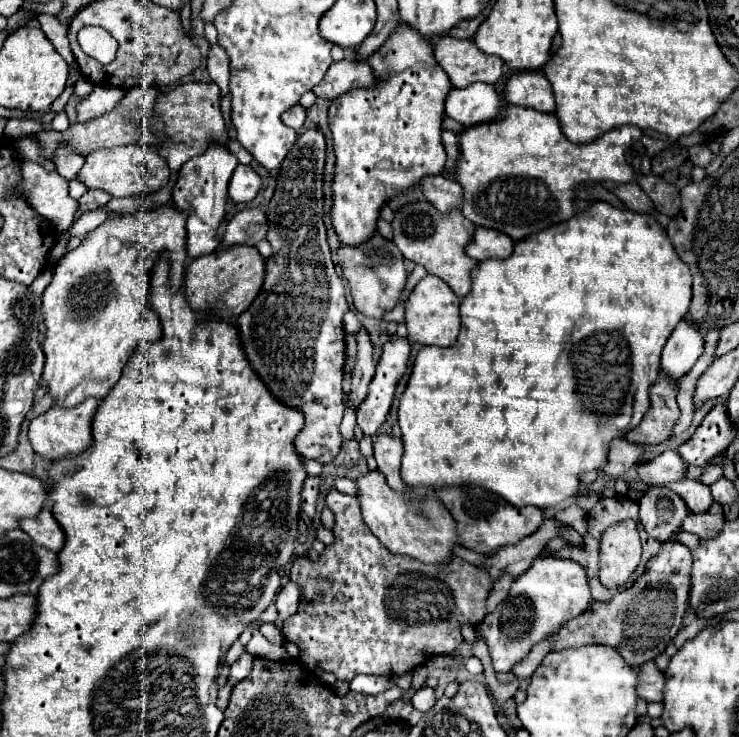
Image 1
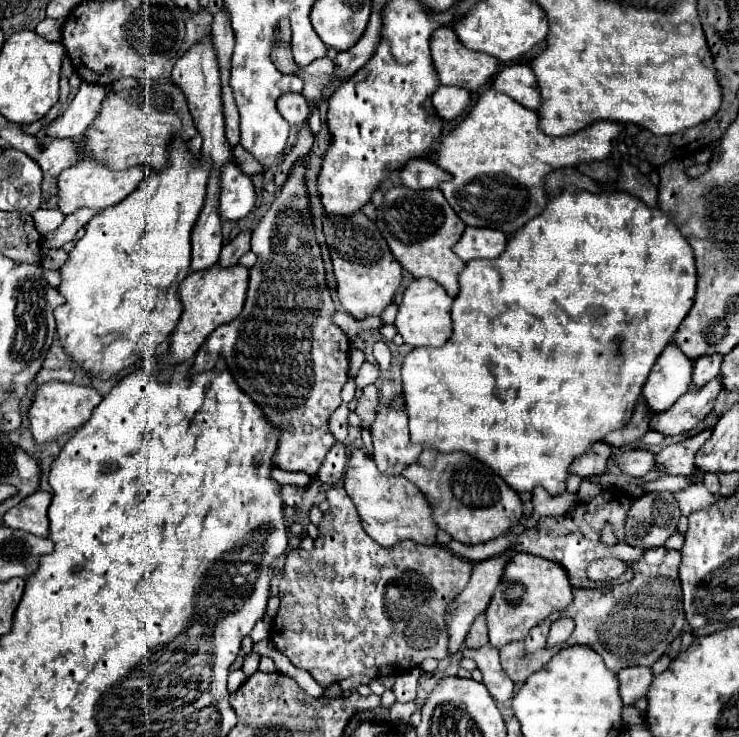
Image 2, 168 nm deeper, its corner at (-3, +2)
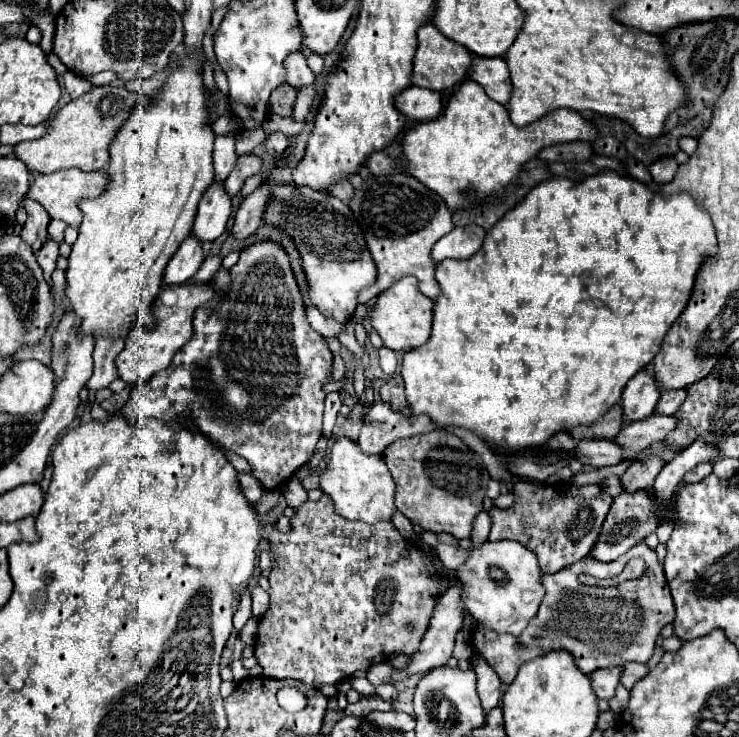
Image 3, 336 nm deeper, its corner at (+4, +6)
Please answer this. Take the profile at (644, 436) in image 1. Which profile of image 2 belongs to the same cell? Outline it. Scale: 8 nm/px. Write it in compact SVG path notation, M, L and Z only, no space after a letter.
M639 400L639 404L637 404L635 410L633 410L631 420L629 420L623 428L619 428L619 430L607 434L607 438L603 438L603 442L611 442L611 446L621 448L621 446L627 446L627 444L639 440L639 438L649 430L649 420L651 420L651 416L653 416L653 414L647 410L645 402Z

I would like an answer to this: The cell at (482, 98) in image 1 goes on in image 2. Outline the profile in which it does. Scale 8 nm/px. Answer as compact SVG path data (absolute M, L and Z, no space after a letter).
M439 86L433 96L433 110L441 120L453 120L457 118L467 106L469 106L469 92L459 90L457 86Z

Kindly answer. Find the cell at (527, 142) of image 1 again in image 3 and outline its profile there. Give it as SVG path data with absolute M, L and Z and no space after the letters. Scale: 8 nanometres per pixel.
M464 80L448 100L442 116L414 126L404 136L404 158L412 162L406 172L440 194L446 206L456 212L476 206L490 194L512 184L522 164L538 158L544 148L574 140L592 142L596 136L598 128L572 110L556 110L556 114L550 114L544 122L518 128L512 124L508 110L488 98L480 84Z

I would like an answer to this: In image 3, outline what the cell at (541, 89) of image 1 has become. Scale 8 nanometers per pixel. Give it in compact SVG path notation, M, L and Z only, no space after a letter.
M474 56L472 70L468 70L468 74L486 90L486 94L492 100L508 106L512 96L512 80L510 80L510 70L504 58Z

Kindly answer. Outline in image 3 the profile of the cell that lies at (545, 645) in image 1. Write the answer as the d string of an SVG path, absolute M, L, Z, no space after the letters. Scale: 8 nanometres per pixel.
M474 654L470 658L470 662L472 662L472 670L478 676L478 696L482 700L482 708L486 712L490 712L500 702L500 696L502 696L500 686L502 686L502 682L500 682L498 674L488 666L488 662L484 660L482 654Z

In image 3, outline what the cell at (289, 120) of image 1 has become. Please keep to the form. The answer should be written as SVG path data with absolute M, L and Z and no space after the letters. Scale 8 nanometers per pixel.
M288 84L276 88L272 92L272 96L270 96L270 112L278 114L282 118L290 116L292 114L292 106L296 102L296 94L298 94L298 90L292 88L292 86L288 86Z

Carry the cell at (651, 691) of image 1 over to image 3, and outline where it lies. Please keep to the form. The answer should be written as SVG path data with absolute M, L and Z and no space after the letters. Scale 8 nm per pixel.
M622 666L596 670L590 674L590 678L592 678L592 688L596 690L596 696L604 700L612 700L622 678Z

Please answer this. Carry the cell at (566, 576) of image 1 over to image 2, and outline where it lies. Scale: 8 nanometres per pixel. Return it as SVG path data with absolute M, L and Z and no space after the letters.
M513 554L485 610L491 644L495 648L503 648L513 640L525 638L533 626L537 626L547 618L547 614L559 610L561 606L571 604L571 600L573 600L573 592L569 586L569 578L559 564L531 554Z

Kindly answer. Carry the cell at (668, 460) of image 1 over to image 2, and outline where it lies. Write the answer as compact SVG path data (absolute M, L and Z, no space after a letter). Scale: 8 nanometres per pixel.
M625 450L621 454L613 454L613 460L627 476L645 476L655 468L655 454L647 450Z

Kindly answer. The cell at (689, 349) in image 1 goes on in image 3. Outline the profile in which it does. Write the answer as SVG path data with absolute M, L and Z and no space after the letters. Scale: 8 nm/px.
M640 370L624 388L622 394L624 414L628 414L628 420L648 418L648 414L656 410L660 396L662 394L656 384L656 376L650 370Z

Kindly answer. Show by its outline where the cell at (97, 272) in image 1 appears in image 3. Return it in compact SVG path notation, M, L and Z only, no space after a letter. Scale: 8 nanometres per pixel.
M188 62L188 66L174 70L172 78L168 78L168 86L160 90L160 94L154 94L152 106L134 110L114 138L110 146L108 190L96 200L80 202L84 220L80 224L78 240L72 244L66 268L64 296L70 310L80 318L80 332L84 336L92 336L94 340L102 336L126 340L138 322L148 330L154 328L156 318L152 314L152 304L164 284L164 270L178 246L192 232L198 202L208 182L214 180L214 132L210 128L210 116L212 112L208 92L202 84L200 66Z

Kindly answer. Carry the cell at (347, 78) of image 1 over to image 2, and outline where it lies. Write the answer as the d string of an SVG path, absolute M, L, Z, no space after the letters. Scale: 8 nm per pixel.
M319 58L319 60L311 62L309 66L305 66L299 72L301 78L303 78L303 82L305 82L305 88L303 88L301 94L309 102L317 100L321 96L321 92L323 92L323 86L333 80L333 70L335 70L335 64L329 58Z

